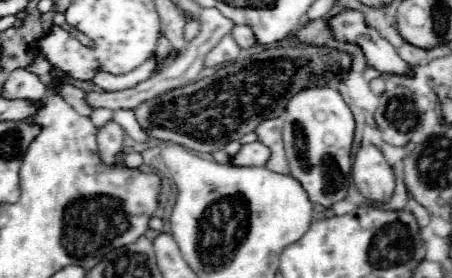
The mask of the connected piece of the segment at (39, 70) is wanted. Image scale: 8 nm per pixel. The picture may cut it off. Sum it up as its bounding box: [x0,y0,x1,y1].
[32,55,54,77]

